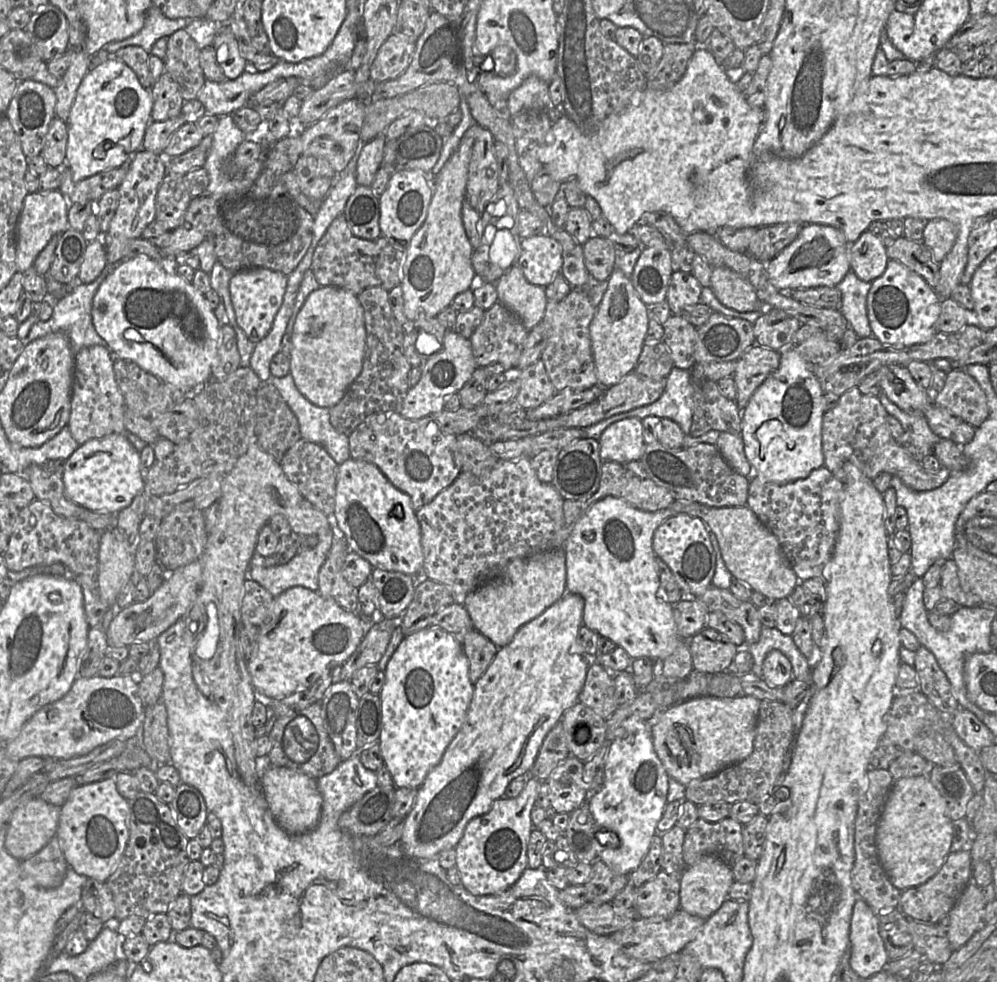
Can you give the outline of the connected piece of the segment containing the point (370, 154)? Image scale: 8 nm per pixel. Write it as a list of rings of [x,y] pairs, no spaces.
[[[384,131],[370,140],[360,152],[356,166],[357,185],[370,187],[381,167],[386,137]]]

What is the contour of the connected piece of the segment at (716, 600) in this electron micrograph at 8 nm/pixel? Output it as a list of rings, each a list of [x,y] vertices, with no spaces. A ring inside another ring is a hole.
[[[712,584],[697,599],[704,603],[709,612],[721,612],[739,624],[744,631],[747,645],[759,640],[763,625],[758,610],[751,601],[742,601],[736,598],[730,589],[720,589]]]

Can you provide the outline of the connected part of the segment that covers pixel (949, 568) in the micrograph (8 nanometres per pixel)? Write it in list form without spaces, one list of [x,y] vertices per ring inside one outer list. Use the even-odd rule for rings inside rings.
[[[947,559],[941,569],[939,582],[942,599],[952,600],[961,607],[981,606],[981,599],[963,590],[957,573],[956,563]]]

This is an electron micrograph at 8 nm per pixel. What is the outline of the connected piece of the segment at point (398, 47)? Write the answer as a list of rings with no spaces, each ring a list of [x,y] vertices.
[[[394,32],[378,50],[369,80],[383,82],[399,77],[409,66],[416,42]]]

